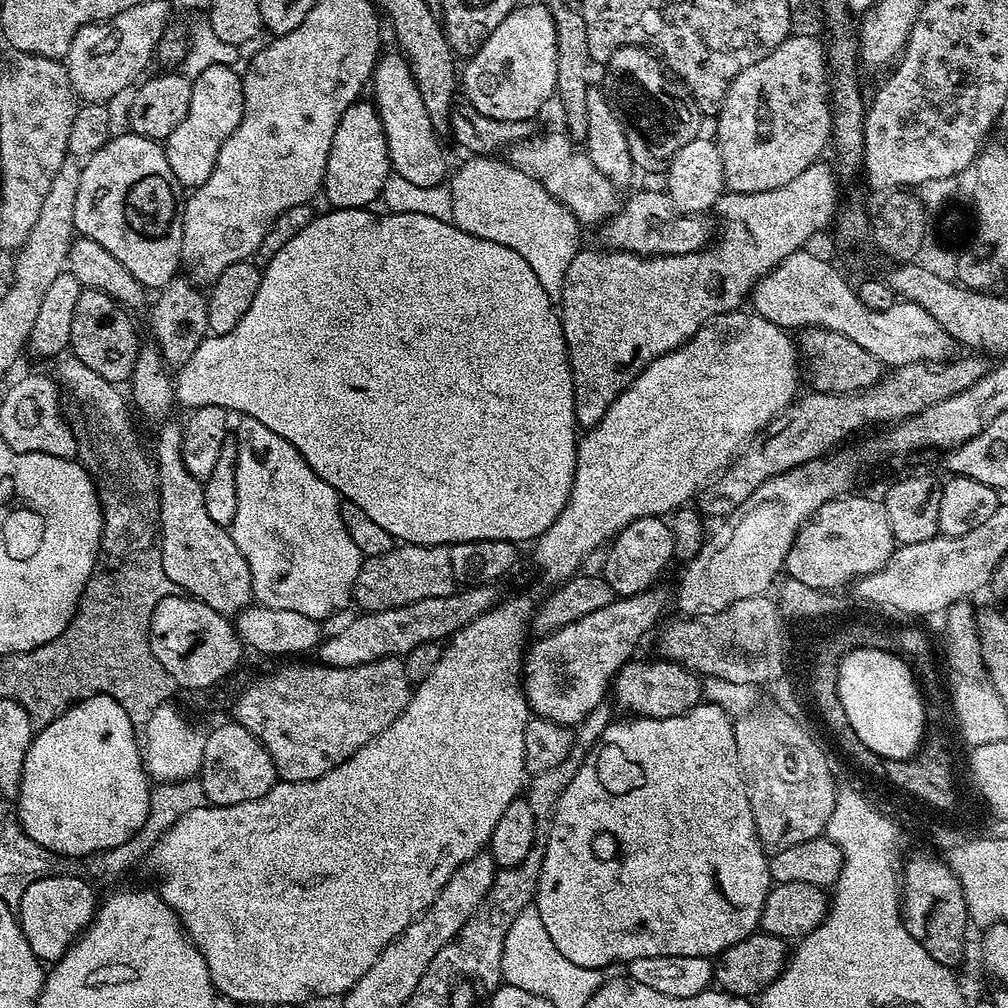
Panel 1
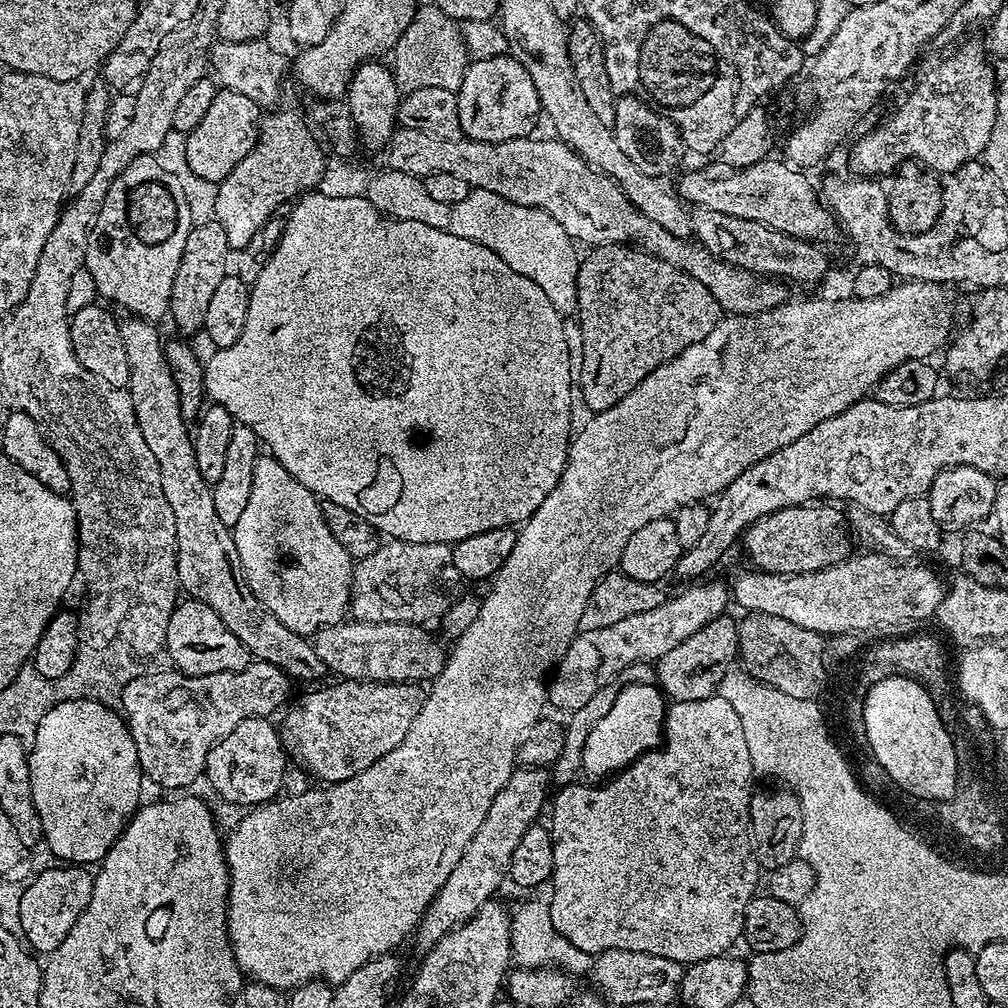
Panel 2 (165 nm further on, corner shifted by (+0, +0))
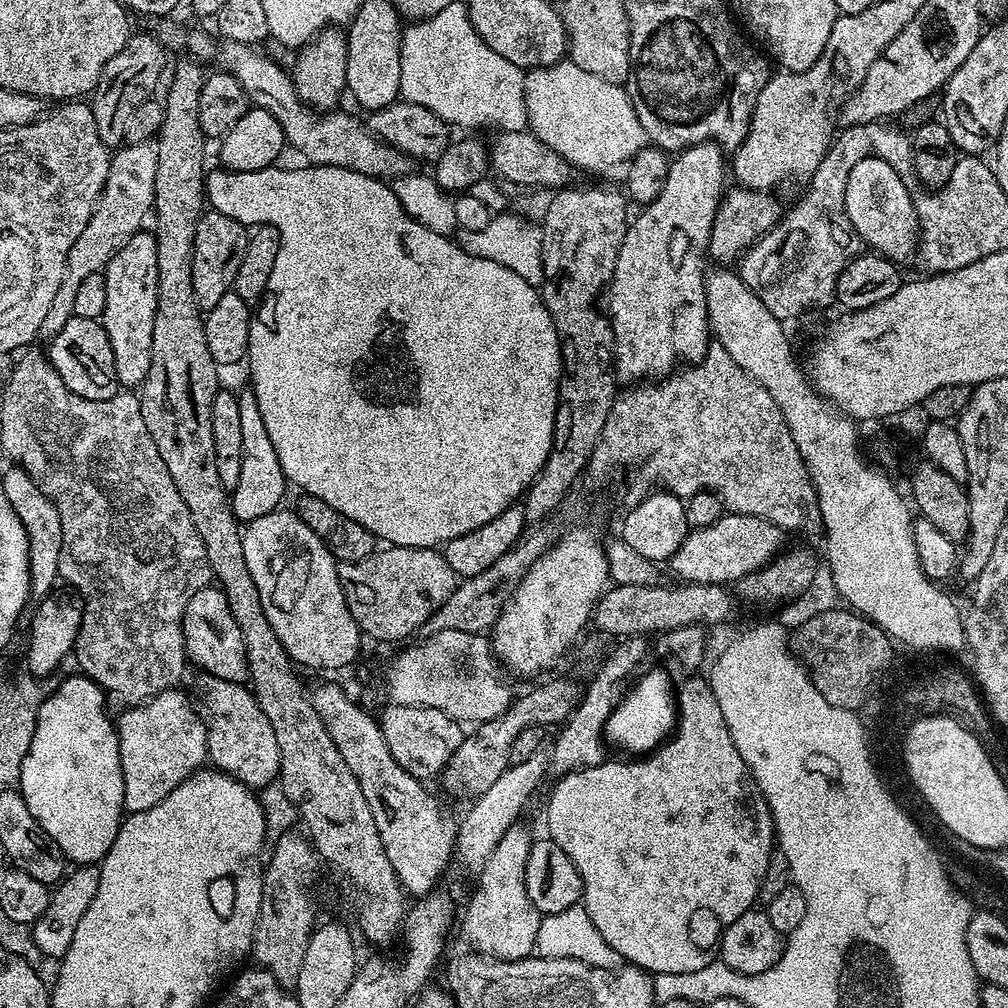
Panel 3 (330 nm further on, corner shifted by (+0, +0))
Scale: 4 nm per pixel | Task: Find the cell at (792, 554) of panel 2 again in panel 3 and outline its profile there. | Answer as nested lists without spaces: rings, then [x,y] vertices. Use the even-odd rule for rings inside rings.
[[[724,514],[712,525],[691,529],[682,546],[672,556],[670,567],[684,582],[727,585],[755,568],[763,568],[781,551],[784,536],[779,525],[772,524],[762,516]]]

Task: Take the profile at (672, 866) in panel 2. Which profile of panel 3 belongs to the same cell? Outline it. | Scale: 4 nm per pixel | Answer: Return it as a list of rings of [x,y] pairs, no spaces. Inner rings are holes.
[[[693,674],[678,688],[678,719],[674,735],[667,742],[660,744],[651,754],[636,758],[633,764],[594,764],[581,767],[575,772],[561,775],[548,796],[548,832],[547,835],[574,862],[578,874],[584,883],[582,906],[590,914],[590,922],[610,942],[612,949],[620,955],[621,961],[644,969],[649,974],[690,974],[702,970],[702,966],[712,963],[720,938],[725,930],[742,914],[746,914],[757,903],[760,887],[766,874],[766,866],[774,851],[774,829],[772,815],[763,794],[758,790],[756,781],[748,772],[742,754],[730,738],[726,718],[722,718],[722,706],[714,698],[714,690],[703,675]]]

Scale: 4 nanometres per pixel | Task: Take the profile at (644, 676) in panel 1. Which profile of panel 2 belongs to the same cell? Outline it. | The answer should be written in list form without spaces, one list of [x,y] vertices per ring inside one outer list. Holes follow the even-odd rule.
[[[718,616],[694,630],[694,634],[678,642],[674,650],[666,650],[666,654],[654,662],[656,684],[669,701],[694,702],[713,695],[719,689],[738,652],[738,624],[730,616]]]

